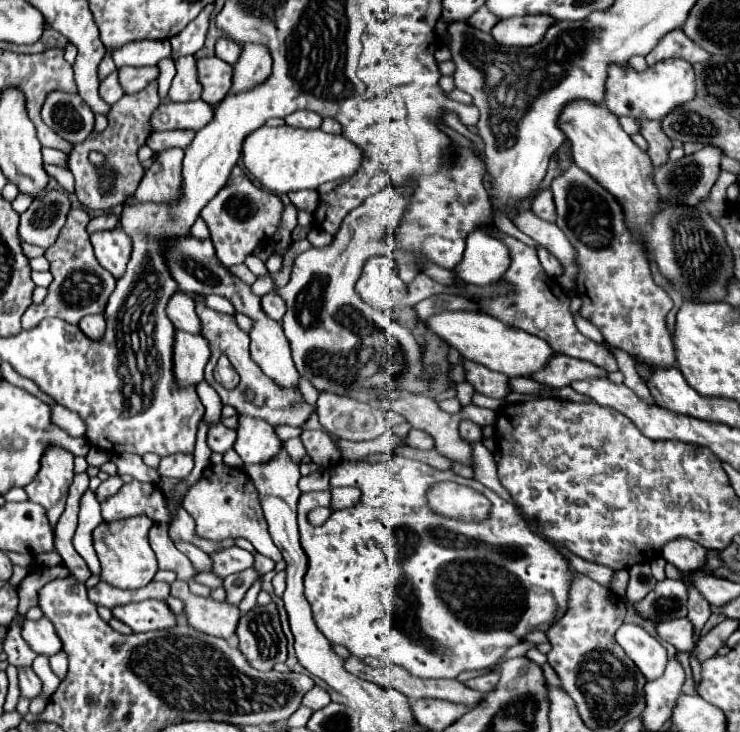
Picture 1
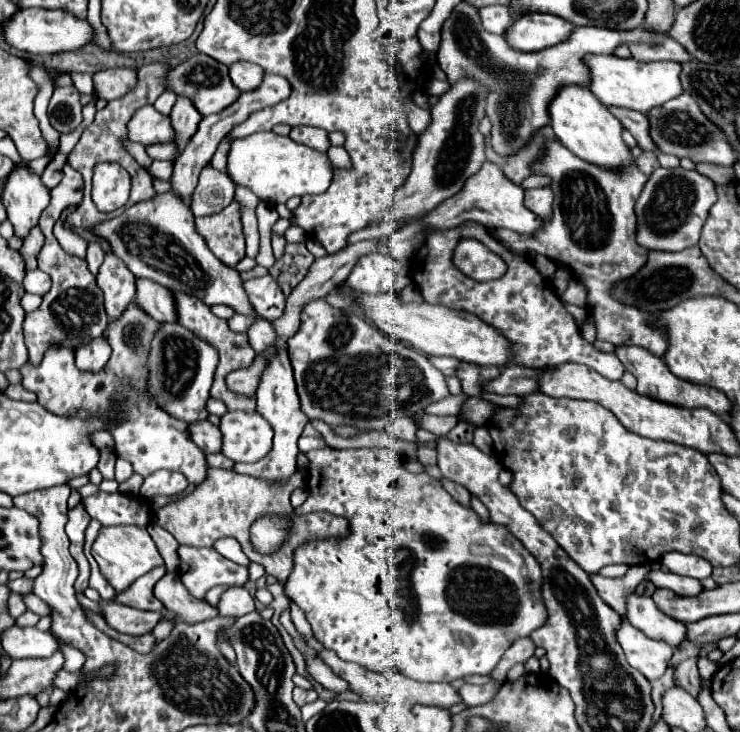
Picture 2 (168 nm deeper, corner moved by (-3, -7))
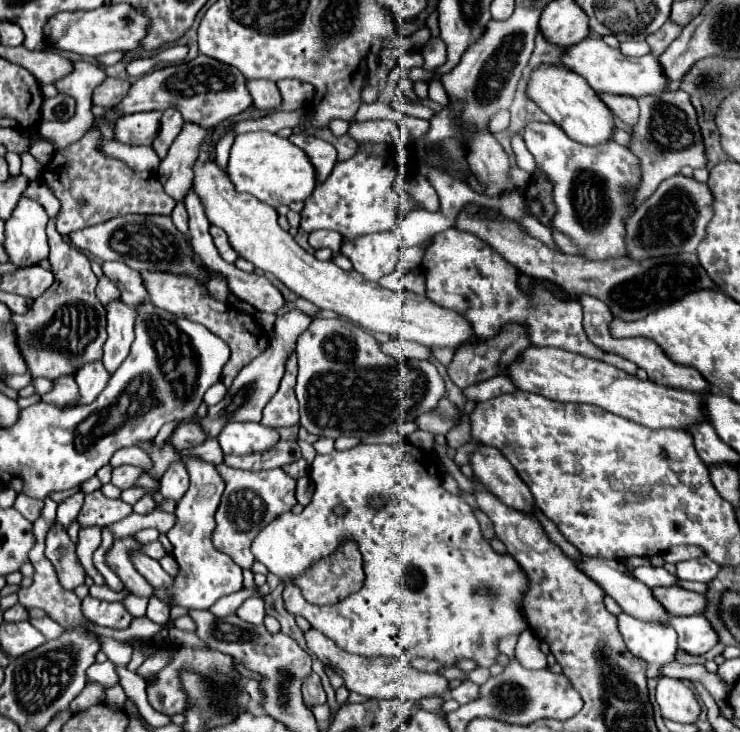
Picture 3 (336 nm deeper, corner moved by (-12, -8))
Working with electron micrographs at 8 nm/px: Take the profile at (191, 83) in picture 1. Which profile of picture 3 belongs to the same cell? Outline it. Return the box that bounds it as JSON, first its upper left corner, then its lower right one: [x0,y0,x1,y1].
[156,124,208,202]

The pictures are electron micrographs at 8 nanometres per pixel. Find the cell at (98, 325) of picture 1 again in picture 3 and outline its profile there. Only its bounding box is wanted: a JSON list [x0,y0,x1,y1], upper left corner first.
[66,362,108,406]

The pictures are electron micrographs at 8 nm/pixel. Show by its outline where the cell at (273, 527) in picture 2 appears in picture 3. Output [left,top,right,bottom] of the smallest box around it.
[252,444,528,668]

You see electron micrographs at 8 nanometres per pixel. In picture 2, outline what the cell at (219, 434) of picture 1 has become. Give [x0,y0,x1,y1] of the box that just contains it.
[191,421,223,453]

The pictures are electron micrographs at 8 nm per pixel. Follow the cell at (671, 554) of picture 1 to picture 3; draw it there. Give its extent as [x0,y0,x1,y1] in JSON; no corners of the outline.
[676,556,720,582]

